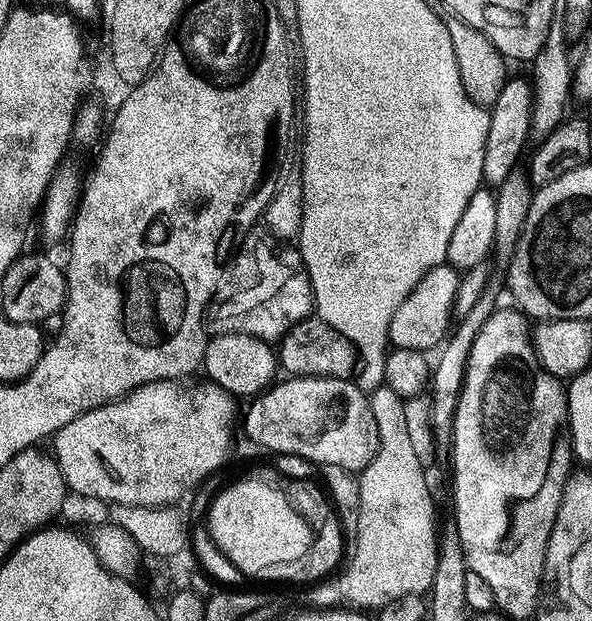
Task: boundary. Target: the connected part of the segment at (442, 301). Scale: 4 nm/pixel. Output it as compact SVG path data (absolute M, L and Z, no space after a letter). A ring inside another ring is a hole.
M449 262L437 264L432 270L428 270L428 274L424 274L424 278L420 278L420 282L414 287L412 294L408 294L408 298L404 298L404 302L400 302L396 314L392 316L390 344L395 348L429 353L430 348L436 347L442 339L445 341L452 332L450 319L455 319L461 286L462 276L459 269Z

